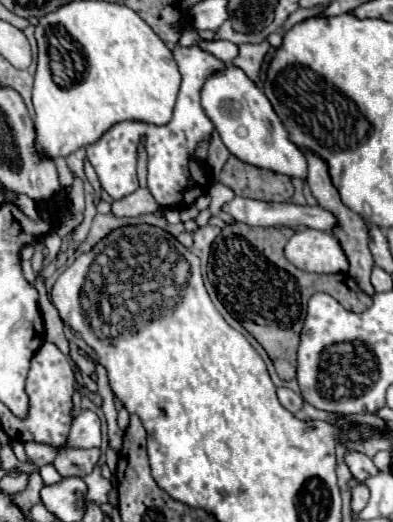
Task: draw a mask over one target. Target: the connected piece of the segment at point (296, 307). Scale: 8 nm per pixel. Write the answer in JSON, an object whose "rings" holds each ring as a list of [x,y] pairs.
{"rings":[[[241,222],[225,224],[211,246],[207,264],[207,276],[219,302],[265,348],[281,380],[297,376],[299,336],[307,316],[307,302],[315,292],[331,294],[349,312],[365,312],[371,306],[371,298],[349,274],[309,274],[295,268],[283,254],[293,234],[295,230],[287,226],[253,228]]]}

